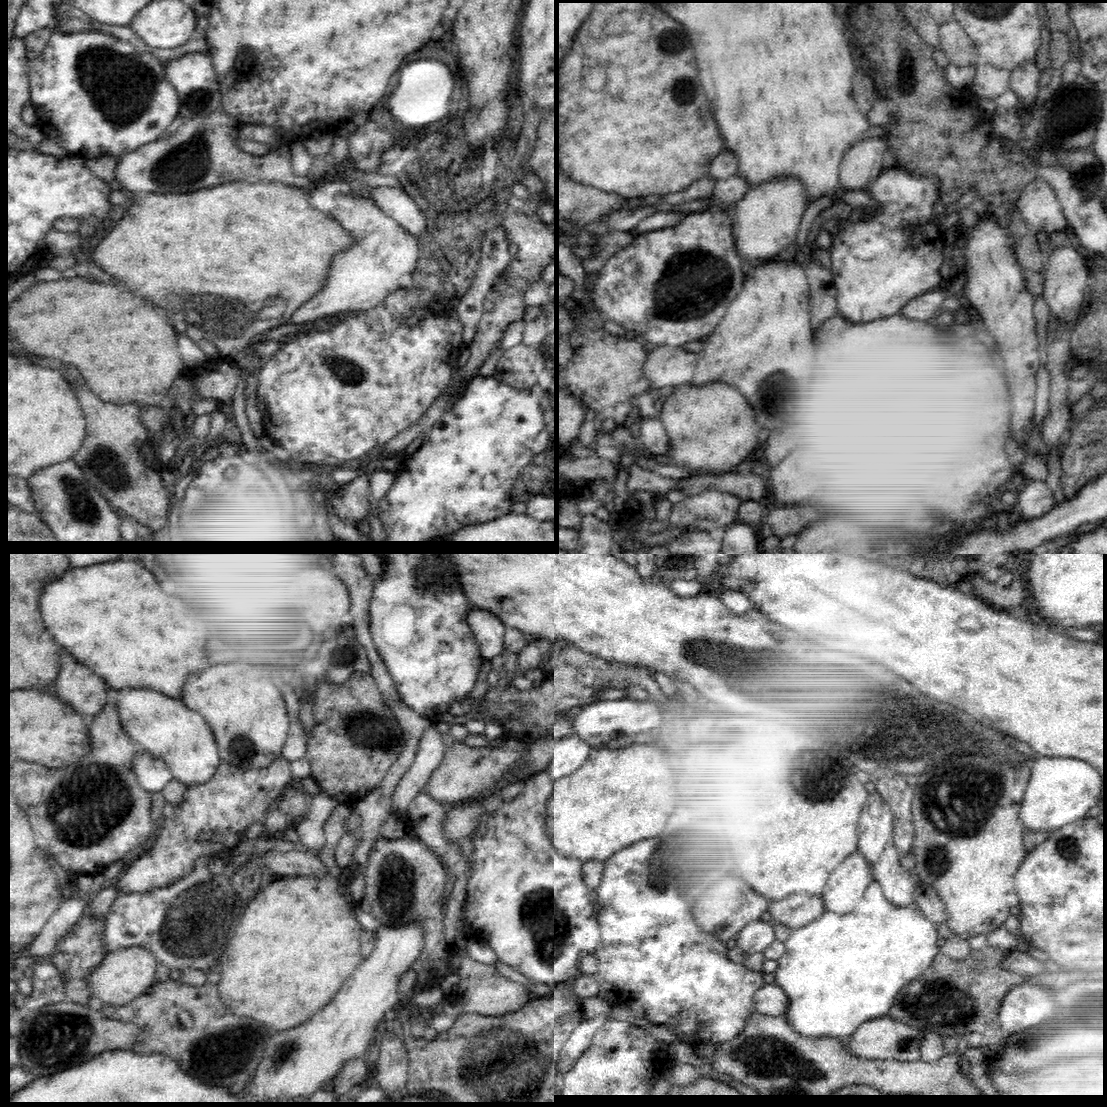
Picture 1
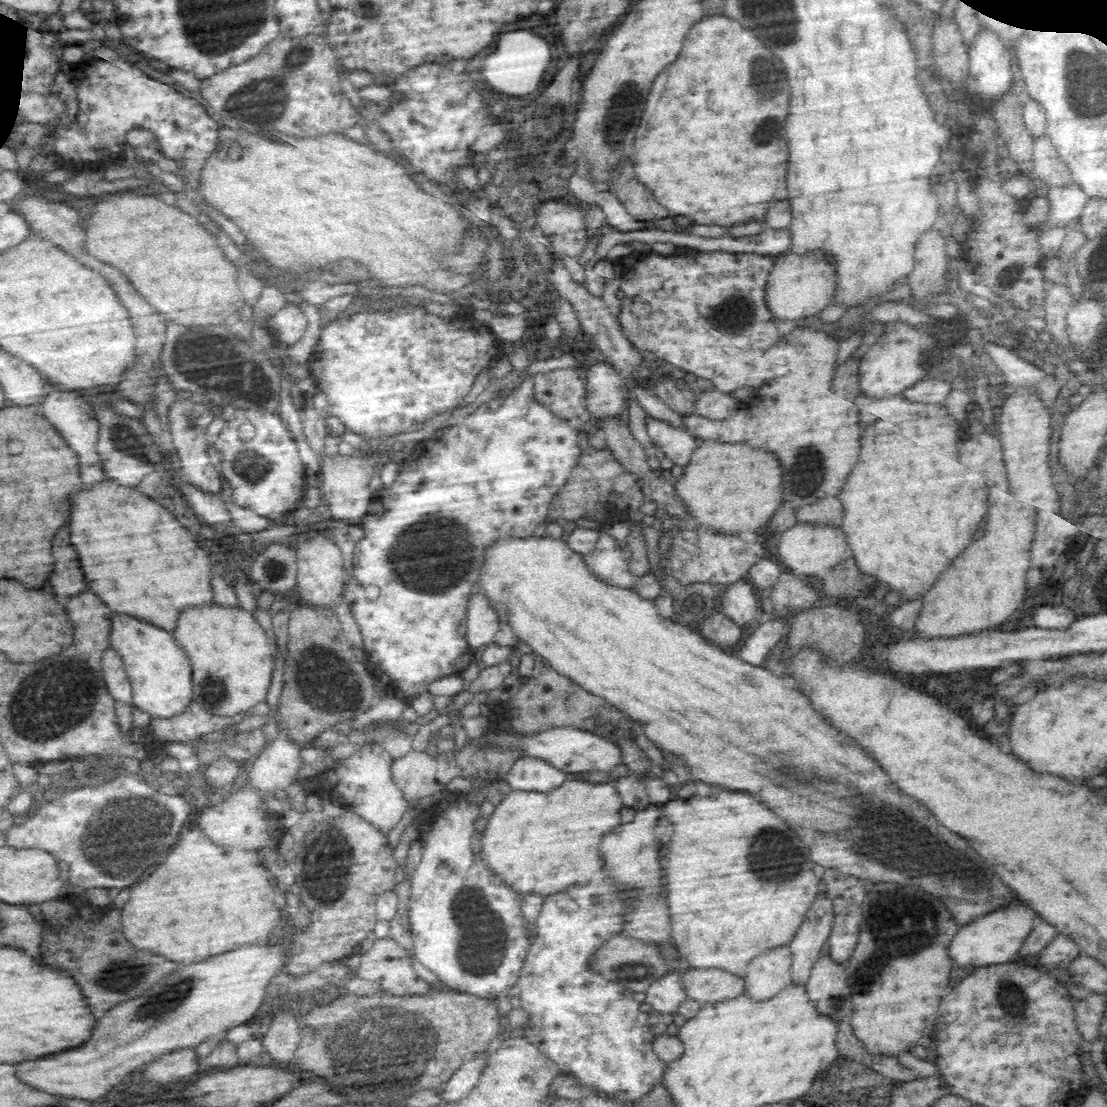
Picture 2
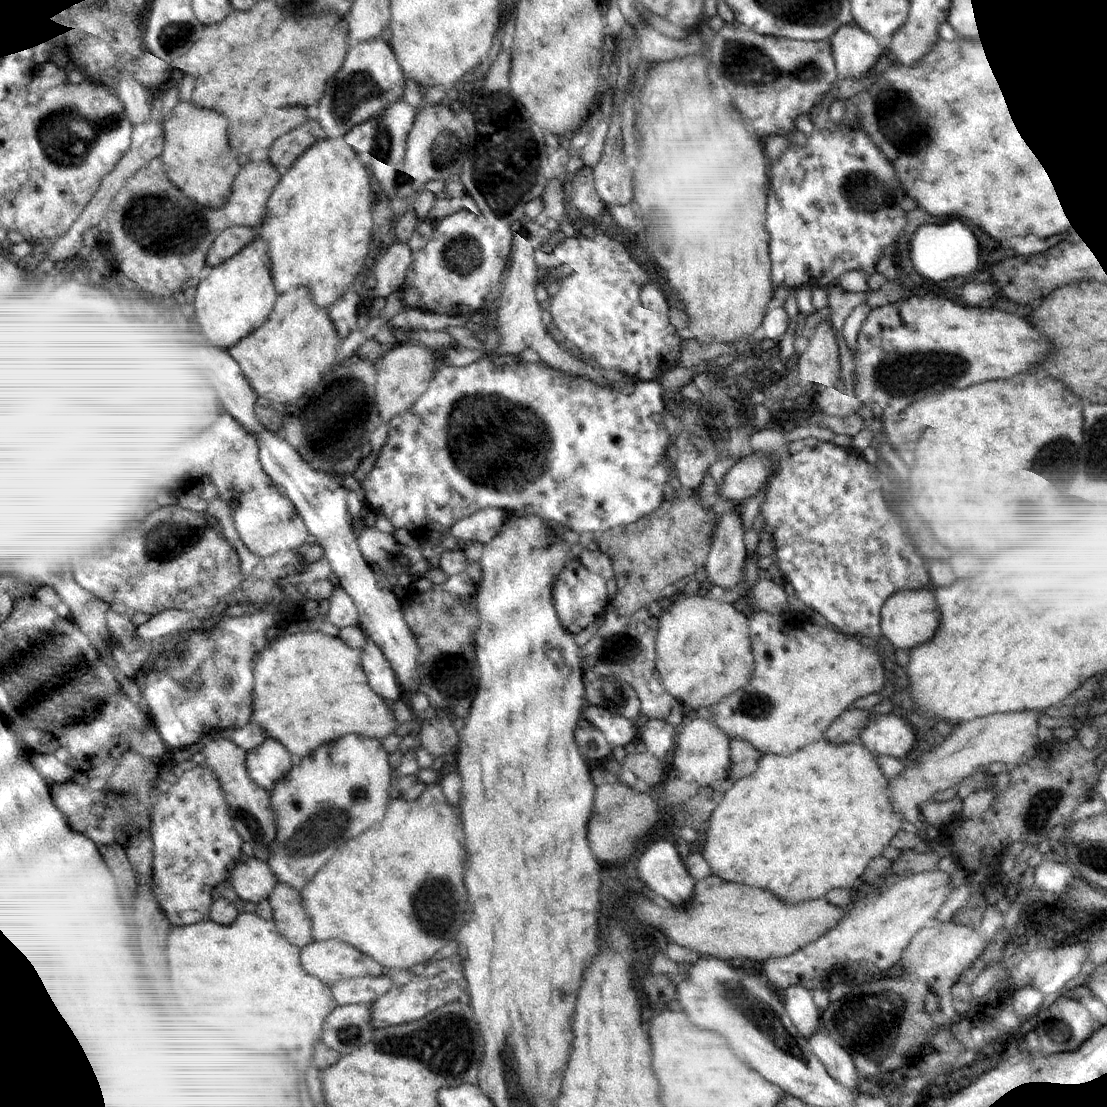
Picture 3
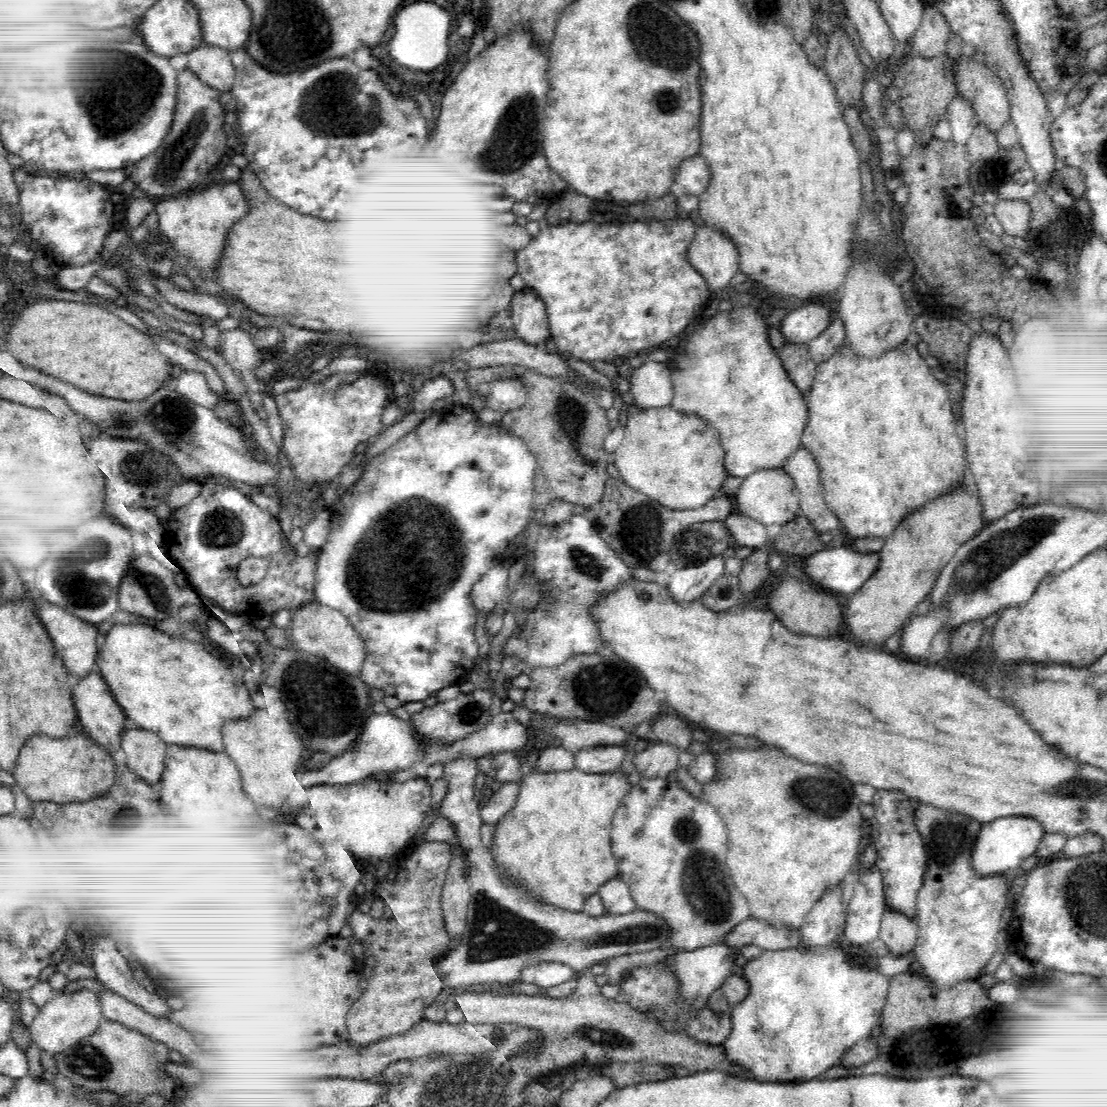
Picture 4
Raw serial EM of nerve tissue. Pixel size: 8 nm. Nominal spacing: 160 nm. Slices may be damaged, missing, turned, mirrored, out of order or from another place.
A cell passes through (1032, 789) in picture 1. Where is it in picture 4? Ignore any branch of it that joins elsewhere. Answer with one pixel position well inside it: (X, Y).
(1002, 844)

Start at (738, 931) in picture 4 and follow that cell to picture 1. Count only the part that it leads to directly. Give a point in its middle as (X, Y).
(798, 910)

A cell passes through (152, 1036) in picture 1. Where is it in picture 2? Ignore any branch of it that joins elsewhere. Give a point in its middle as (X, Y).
(107, 970)

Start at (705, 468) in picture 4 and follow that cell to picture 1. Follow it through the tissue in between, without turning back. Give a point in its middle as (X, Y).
(712, 429)

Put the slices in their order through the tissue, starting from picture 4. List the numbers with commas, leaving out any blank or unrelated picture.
4, 3, 2, 1

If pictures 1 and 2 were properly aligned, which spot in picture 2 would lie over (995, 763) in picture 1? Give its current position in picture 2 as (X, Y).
(951, 879)

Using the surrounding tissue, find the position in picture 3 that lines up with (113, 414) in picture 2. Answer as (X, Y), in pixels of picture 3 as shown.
(401, 91)

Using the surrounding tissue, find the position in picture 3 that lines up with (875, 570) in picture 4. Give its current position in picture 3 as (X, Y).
(661, 879)

